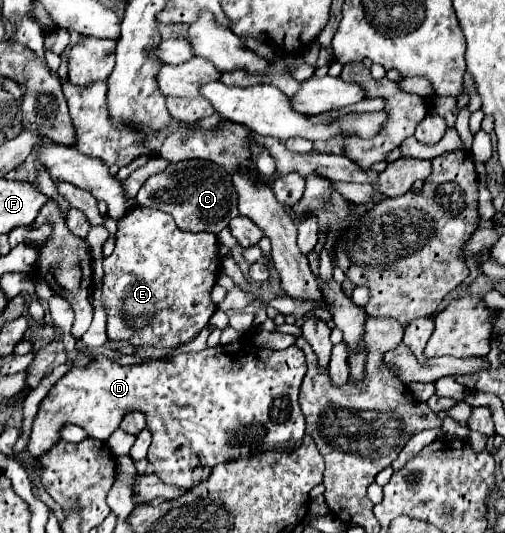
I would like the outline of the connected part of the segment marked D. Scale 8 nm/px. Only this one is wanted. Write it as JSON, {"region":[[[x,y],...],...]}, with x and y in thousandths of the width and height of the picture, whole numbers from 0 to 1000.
{"region":[[[495,636],[432,647],[396,662],[352,662],[341,674],[293,677],[261,689],[242,689],[190,666],[182,681],[147,689],[131,700],[87,745],[63,797],[55,846],[63,857],[95,850],[119,827],[119,809],[131,794],[170,805],[182,824],[212,827],[251,773],[277,769],[289,779],[289,801],[301,812],[293,865],[305,872],[305,887],[333,910],[376,917],[380,910],[408,902],[432,869],[594,839],[602,820],[602,779],[590,760],[590,737],[602,704],[606,674],[586,647],[562,659],[535,659],[511,655]]]}

